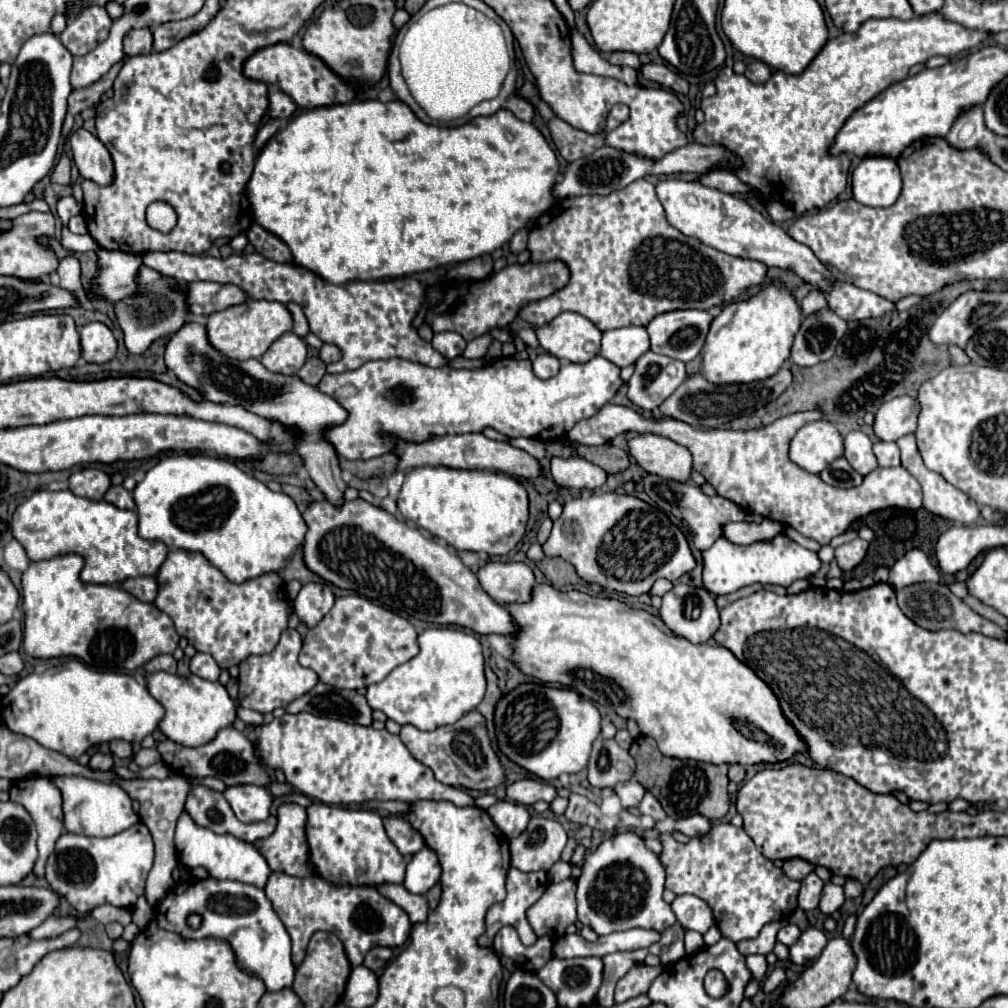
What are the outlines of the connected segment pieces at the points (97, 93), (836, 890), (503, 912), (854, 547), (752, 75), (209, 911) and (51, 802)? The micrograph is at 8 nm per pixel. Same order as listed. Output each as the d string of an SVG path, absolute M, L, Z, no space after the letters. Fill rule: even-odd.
M120 60L118 64L114 64L114 66L110 68L110 72L108 72L108 74L104 74L98 82L94 82L94 84L90 84L90 86L86 86L86 88L82 88L82 90L72 90L72 94L70 94L70 98L68 98L68 114L66 114L64 128L62 128L64 136L68 136L68 134L70 134L76 114L80 114L80 112L82 112L82 110L86 110L86 108L96 106L96 104L100 102L102 94L104 94L106 90L110 90L110 88L112 88L112 84L114 84L114 80L116 80L116 76L118 76L118 72L120 72L122 64L124 64L124 60Z
M832 882L824 884L824 890L822 890L822 898L820 898L820 910L828 916L832 912L836 912L844 902L844 890L842 886L836 886Z
M510 868L510 870L508 870L508 878L506 878L508 896L506 896L502 902L494 904L494 906L488 910L488 914L486 914L486 934L480 938L480 944L482 944L482 946L492 946L492 938L496 936L496 932L498 932L502 926L514 926L516 932L518 932L518 936L520 936L520 940L522 940L522 942L528 942L528 946L532 946L538 936L534 934L532 926L530 926L528 920L526 920L526 910L544 894L544 890L546 890L548 884L550 884L550 880L548 880L548 874L546 874L544 870L538 870L538 872L522 872L522 870L518 870L518 868Z
M854 538L852 542L836 548L836 562L844 572L848 572L864 560L866 550L868 550L868 542L862 538Z
M758 60L750 62L748 68L746 68L746 72L744 72L744 76L746 76L750 82L754 82L754 84L766 82L766 80L770 78L770 74L772 74L772 70L770 70L764 62L758 62Z
M188 880L184 884L174 886L168 896L154 910L156 922L164 930L172 930L182 938L224 938L232 944L232 950L238 958L238 964L256 976L260 976L266 984L268 992L276 992L282 988L290 988L294 980L294 964L290 960L290 936L270 906L264 890L238 882L238 880ZM190 912L202 914L202 926L192 930L186 924L186 916ZM266 932L266 938L262 934Z
M24 778L24 780L16 780L10 788L10 800L18 802L20 806L24 806L28 810L28 814L32 816L36 830L38 830L38 860L34 866L34 874L40 878L44 876L44 866L48 856L54 852L56 840L60 838L60 834L64 832L64 816L62 816L62 796L60 790L50 782L50 778Z

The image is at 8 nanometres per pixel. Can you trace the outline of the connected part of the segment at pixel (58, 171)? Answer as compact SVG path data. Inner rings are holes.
M64 154L60 162L56 164L54 172L52 172L52 182L56 182L56 184L71 184L71 168L72 160Z

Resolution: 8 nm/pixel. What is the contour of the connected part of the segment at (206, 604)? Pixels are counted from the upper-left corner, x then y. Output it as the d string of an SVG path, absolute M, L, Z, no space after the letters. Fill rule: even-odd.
M170 550L156 574L158 596L154 606L168 614L180 636L198 652L214 656L220 668L240 664L252 654L270 654L288 628L292 604L284 594L284 580L278 574L264 574L244 584L230 582L204 554Z

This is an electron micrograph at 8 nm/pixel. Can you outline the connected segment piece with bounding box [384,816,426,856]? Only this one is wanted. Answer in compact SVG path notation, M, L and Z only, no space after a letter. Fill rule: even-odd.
M392 816L384 818L384 828L386 828L390 840L394 842L394 846L404 856L412 856L426 846L420 832L416 832L404 818L392 818Z

